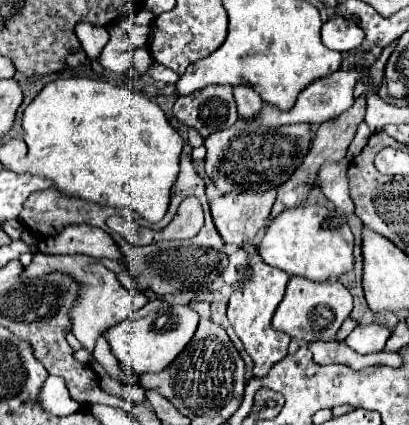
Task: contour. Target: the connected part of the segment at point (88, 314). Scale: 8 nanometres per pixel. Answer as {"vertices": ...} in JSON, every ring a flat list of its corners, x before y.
{"vertices":[[37,253,34,255,30,265,24,270,24,276,26,278,36,278,36,276,44,276,48,272,54,272,54,270,60,270,60,272,70,272,72,278,76,278,76,282,80,282,84,288,82,288,82,296,78,300,78,304,72,308,72,322,74,322,74,336,84,344,84,348,88,352,92,352,98,336,116,326,118,322,126,320,132,312,140,310,148,298,142,296,140,292,130,292,126,290,118,280,116,280,116,274,108,268,104,268,98,260,90,258,90,256,76,254,76,255,50,255]]}

